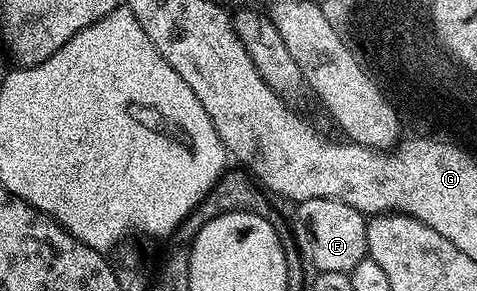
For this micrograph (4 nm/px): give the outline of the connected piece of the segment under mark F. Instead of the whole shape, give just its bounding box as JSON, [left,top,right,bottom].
[290,199,368,271]

